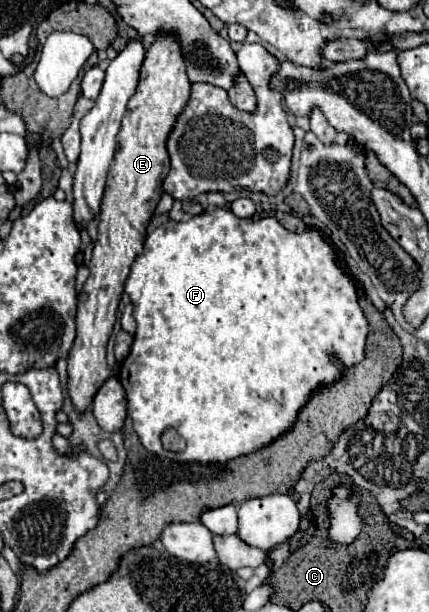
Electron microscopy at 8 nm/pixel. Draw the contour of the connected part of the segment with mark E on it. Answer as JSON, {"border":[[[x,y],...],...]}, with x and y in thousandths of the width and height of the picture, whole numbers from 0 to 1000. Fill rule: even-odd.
{"border":[[[368,57],[340,83],[326,116],[317,155],[298,168],[298,181],[275,214],[275,250],[256,270],[247,312],[233,338],[228,391],[219,397],[210,453],[182,479],[177,554],[159,583],[159,645],[172,668],[191,678],[224,639],[256,616],[247,596],[247,564],[270,528],[270,508],[289,479],[289,459],[308,430],[331,413],[340,371],[378,322],[378,296],[396,279],[396,253],[387,227],[443,158],[443,129],[434,123],[420,70],[406,57]]]}

